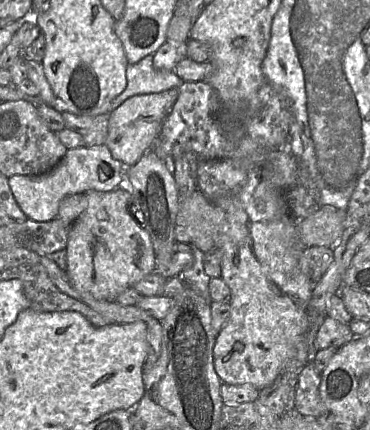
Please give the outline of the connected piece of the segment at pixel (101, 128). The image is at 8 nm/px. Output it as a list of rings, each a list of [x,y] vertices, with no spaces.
[[[62,111],[61,113],[65,128],[79,133],[83,137],[86,147],[105,144],[109,114],[82,116],[69,111]]]

